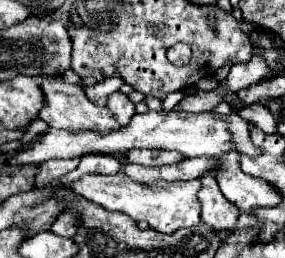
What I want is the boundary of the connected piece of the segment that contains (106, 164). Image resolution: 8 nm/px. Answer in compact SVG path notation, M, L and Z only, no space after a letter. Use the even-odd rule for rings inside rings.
M86 155L86 157L82 157L80 165L78 165L74 171L62 175L58 181L60 181L62 189L70 189L70 185L72 185L74 181L82 179L82 177L88 175L88 173L114 175L114 173L118 173L118 171L120 171L120 163L114 161L112 157L108 157L108 155L106 155L106 157L104 157L104 155Z

